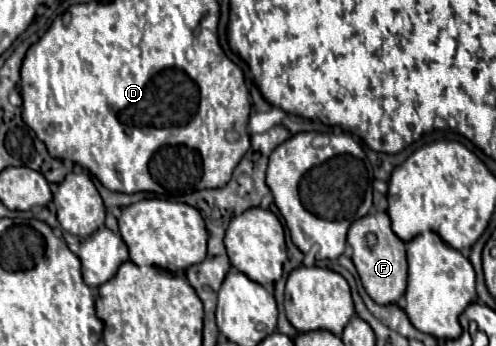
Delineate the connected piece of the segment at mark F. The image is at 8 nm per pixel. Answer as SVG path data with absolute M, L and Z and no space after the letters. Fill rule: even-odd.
M373 211L367 217L357 219L347 233L347 243L351 245L351 259L357 267L357 273L361 277L361 283L369 297L377 305L393 305L397 303L407 287L407 259L405 259L405 243L393 233L391 229L391 219L383 211ZM375 233L377 235L377 245L367 249L365 247L365 235Z

